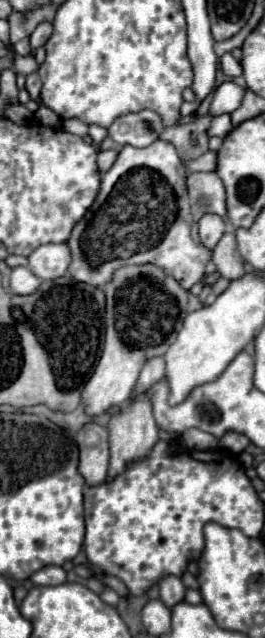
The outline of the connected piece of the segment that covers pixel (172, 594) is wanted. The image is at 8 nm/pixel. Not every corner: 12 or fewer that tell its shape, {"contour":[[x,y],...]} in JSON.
{"contour":[[167,576],[159,582],[161,602],[167,608],[185,600],[181,578]]}

